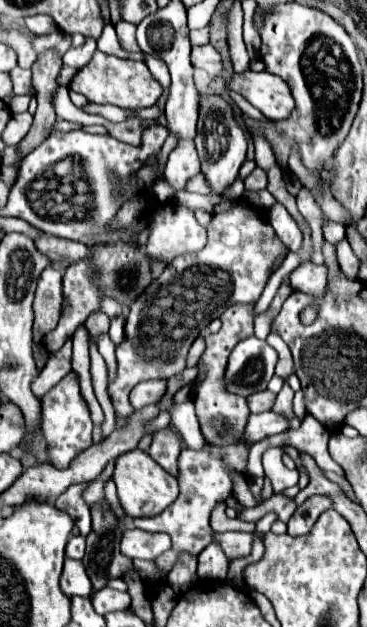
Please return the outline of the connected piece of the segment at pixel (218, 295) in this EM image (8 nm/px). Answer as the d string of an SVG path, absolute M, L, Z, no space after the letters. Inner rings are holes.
M242 202L240 206L214 214L212 222L208 226L208 242L202 250L192 254L180 254L176 256L168 268L150 282L150 286L134 300L130 306L130 314L124 326L124 342L116 346L116 378L108 384L108 394L114 404L116 416L130 416L130 404L128 394L130 390L148 378L172 378L176 374L182 374L186 368L186 354L192 346L192 342L198 338L198 334L214 320L220 318L222 312L234 304L234 302L256 302L270 278L268 270L274 266L276 258L280 254L286 254L288 248L280 242L274 228L268 224L264 212L248 202Z

